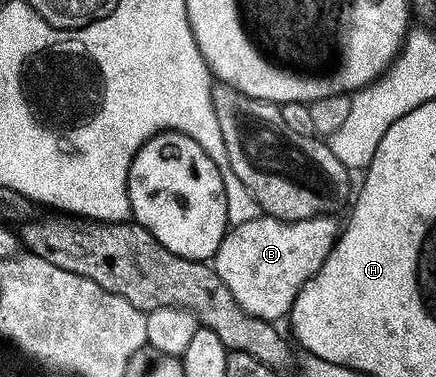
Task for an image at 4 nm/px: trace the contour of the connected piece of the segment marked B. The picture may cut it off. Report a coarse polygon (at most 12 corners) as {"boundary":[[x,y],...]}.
{"boundary":[[321,215],[231,226],[215,271],[247,313],[279,322],[338,236]]}

